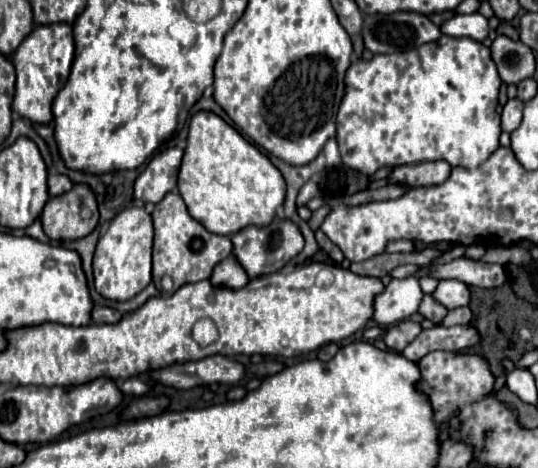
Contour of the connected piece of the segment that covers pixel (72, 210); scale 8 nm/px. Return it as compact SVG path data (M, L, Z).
M77 183L67 193L51 197L41 213L43 231L55 241L81 239L97 227L97 221L97 199L85 183Z

